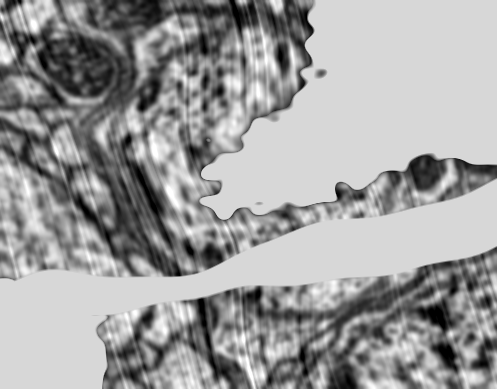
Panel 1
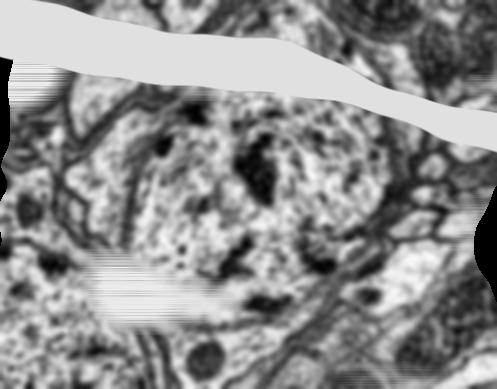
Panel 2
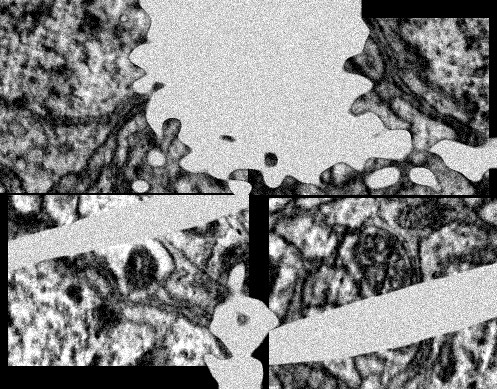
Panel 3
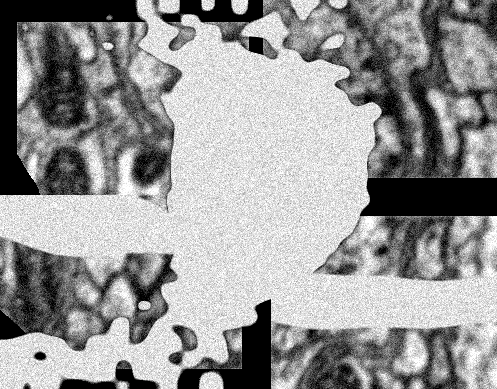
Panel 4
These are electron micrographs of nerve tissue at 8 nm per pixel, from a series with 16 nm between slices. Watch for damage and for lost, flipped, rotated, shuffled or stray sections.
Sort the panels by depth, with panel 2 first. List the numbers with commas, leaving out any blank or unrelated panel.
2, 4, 1, 3

